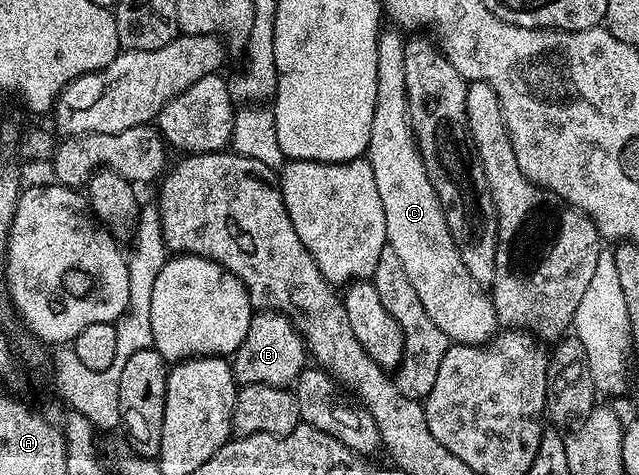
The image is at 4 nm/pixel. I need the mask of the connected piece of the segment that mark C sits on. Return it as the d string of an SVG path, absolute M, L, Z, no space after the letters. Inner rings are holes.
M389 28L379 32L376 43L376 107L368 150L372 175L376 175L376 192L384 206L386 240L400 258L432 323L436 323L451 342L484 345L500 329L494 298L478 286L481 285L479 278L473 277L468 267L464 267L464 259L460 259L460 251L448 231L446 212L442 210L438 192L432 187L432 179L428 179L428 171L424 171L410 126L404 83L406 41L397 28Z

